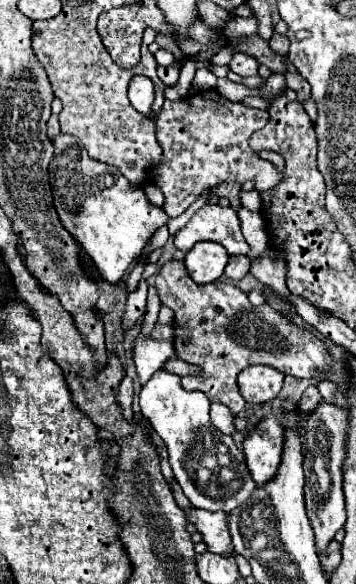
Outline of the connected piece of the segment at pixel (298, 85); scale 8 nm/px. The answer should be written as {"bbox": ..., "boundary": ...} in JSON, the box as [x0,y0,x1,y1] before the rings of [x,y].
{"bbox":[285,60,311,102],"boundary":[[[287,60],[287,70],[285,70],[285,80],[287,80],[287,88],[297,92],[297,100],[305,102],[307,98],[311,98],[309,92],[309,84],[299,76],[299,72],[293,68],[293,64]]]}

